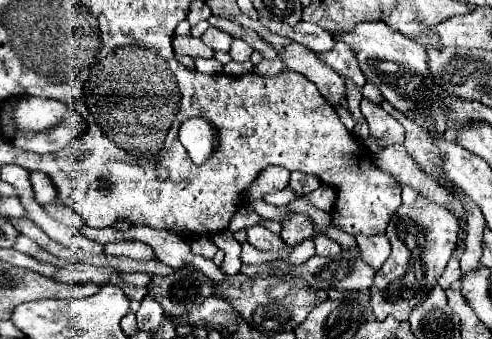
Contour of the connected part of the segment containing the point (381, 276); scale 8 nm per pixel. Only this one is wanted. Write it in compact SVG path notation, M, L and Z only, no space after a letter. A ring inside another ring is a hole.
M419 196L413 206L405 206L405 204L399 206L399 210L391 216L387 226L391 256L385 260L385 264L377 272L373 288L369 288L371 306L377 320L385 320L387 316L393 316L397 320L409 318L409 312L417 304L421 304L421 300L425 300L425 296L429 296L429 292L437 286L437 280L443 274L451 258L451 252L455 248L457 232L459 232L459 222L447 208L439 204L429 204L429 200ZM401 236L415 236L415 240L419 236L419 272L415 272L413 252L411 248L407 248Z

